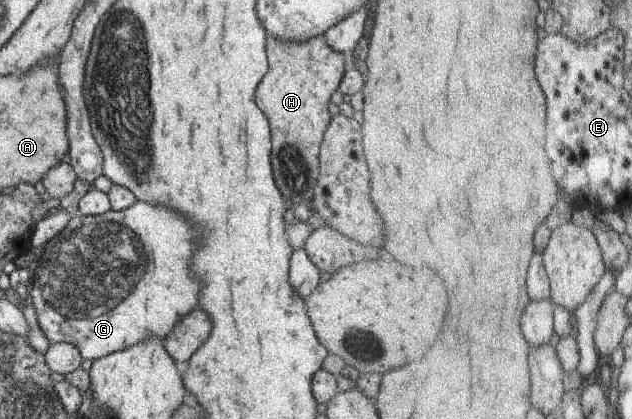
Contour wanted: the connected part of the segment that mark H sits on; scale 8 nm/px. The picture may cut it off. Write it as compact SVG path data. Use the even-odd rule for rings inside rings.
M323 36L303 43L269 40L269 72L257 88L257 106L271 126L271 164L285 202L309 204L321 172L320 146L332 119L329 103L345 74L345 56L327 46Z

